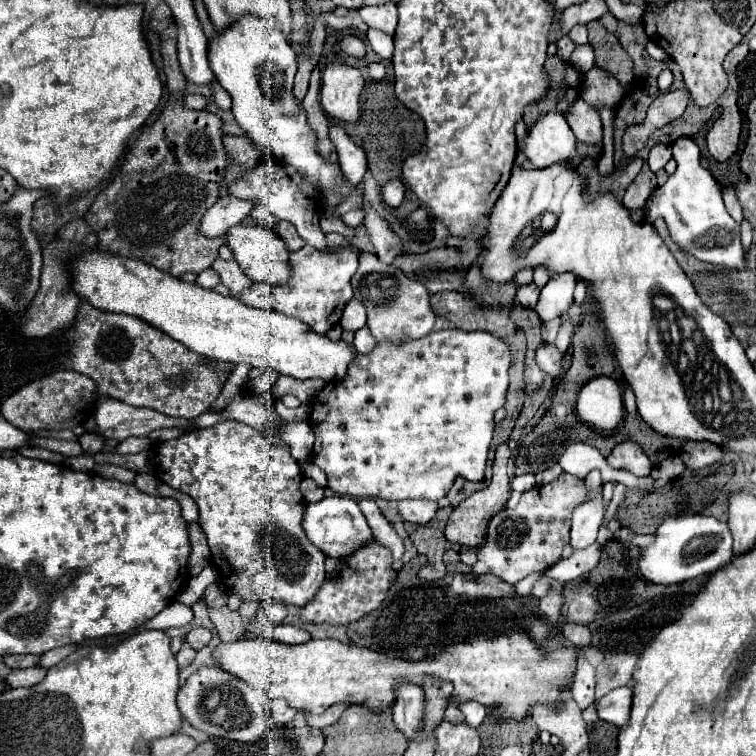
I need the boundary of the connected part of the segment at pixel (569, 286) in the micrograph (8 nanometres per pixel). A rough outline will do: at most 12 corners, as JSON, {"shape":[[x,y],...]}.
{"shape":[[552,275],[534,307],[542,321],[572,305],[576,277]]}

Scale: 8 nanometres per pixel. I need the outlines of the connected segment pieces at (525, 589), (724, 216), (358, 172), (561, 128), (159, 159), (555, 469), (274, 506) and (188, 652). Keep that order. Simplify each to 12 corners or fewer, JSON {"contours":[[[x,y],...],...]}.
{"contours":[[[532,573],[514,585],[518,595],[530,595],[536,579],[546,573]],[[688,137],[646,201],[700,261],[746,271],[740,225]],[[334,121],[328,139],[350,183],[366,171],[364,151]],[[548,113],[524,139],[528,161],[544,169],[576,155],[560,113]],[[170,99],[84,219],[98,251],[182,277],[218,259],[198,225],[230,165],[222,119]],[[556,463],[542,473],[536,473],[538,485],[552,483],[562,473]],[[224,421],[154,445],[220,583],[304,607],[326,581],[290,449]],[[182,643],[180,653],[176,655],[178,667],[192,663],[196,651]]]}

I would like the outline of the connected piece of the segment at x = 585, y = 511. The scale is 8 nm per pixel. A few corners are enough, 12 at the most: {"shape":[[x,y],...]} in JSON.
{"shape":[[601,473],[584,479],[586,501],[572,511],[570,543],[584,549],[596,541],[604,517]]}

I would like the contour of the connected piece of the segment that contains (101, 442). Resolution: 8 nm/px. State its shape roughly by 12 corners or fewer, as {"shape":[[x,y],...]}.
{"shape":[[82,435],[80,443],[86,453],[104,449],[106,439],[100,435]]}

